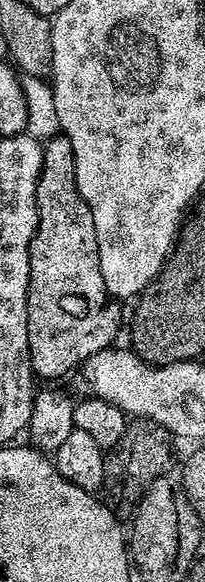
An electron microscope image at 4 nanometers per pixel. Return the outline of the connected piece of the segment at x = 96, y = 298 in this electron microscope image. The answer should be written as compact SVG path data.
M63 135L43 142L44 158L38 181L38 227L30 243L30 283L28 284L28 350L32 372L40 377L64 377L71 369L83 366L98 351L109 348L120 329L119 304L110 303L108 288L102 279L98 253L98 231L94 231L94 215L78 189L74 147Z

